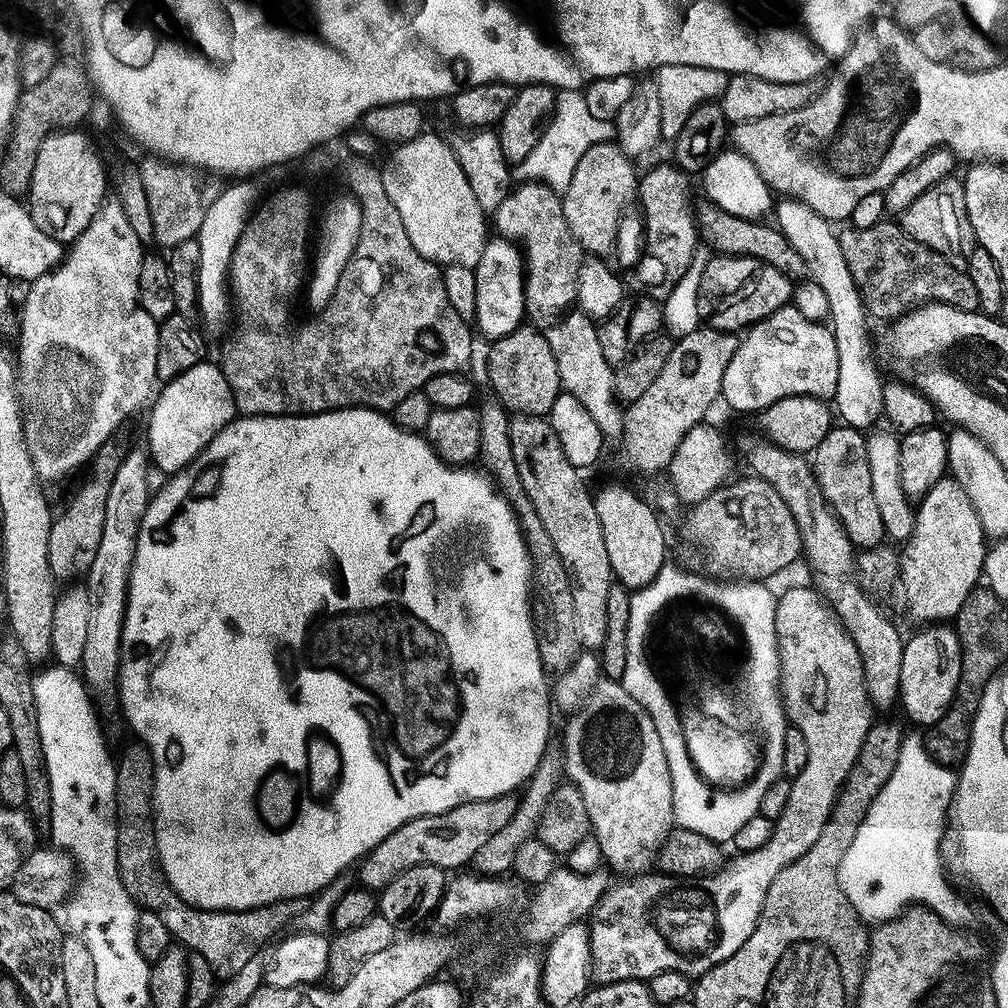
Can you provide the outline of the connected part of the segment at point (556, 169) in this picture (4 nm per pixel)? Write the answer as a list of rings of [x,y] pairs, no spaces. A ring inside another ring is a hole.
[[[560,90],[555,93],[551,113],[539,133],[534,150],[515,165],[514,172],[524,182],[535,182],[553,190],[562,190],[578,164],[578,158],[595,144],[606,144],[613,139],[614,124],[612,120],[594,118],[585,110],[584,99],[576,90]]]

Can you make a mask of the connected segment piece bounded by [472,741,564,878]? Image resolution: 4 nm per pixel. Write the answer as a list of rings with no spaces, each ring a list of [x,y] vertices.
[[[549,741],[545,745],[542,758],[537,760],[535,767],[529,773],[529,780],[523,789],[523,792],[525,792],[523,796],[521,793],[517,801],[517,806],[513,817],[510,818],[510,822],[506,822],[506,825],[502,826],[502,829],[498,830],[475,855],[472,866],[479,875],[500,878],[507,875],[508,873],[506,872],[510,872],[515,867],[516,856],[520,846],[535,837],[535,834],[539,831],[541,816],[545,812],[554,790],[563,781],[563,773],[563,747],[557,741],[556,743]]]

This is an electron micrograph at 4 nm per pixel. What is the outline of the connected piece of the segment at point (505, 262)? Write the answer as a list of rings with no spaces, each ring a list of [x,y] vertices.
[[[503,238],[489,239],[482,250],[482,258],[474,269],[476,273],[476,315],[475,327],[488,336],[489,341],[497,340],[521,327],[524,311],[524,265],[522,252],[513,241]]]

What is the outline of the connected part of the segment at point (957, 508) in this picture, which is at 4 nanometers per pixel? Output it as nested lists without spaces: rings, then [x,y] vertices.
[[[945,478],[938,481],[935,486],[925,494],[918,502],[918,507],[915,509],[916,521],[914,528],[908,539],[903,541],[902,547],[898,552],[898,592],[904,595],[904,604],[908,607],[908,612],[916,620],[924,620],[920,622],[948,622],[951,621],[958,614],[958,610],[962,610],[962,602],[966,602],[966,598],[977,587],[976,583],[981,583],[982,573],[984,571],[984,554],[986,551],[986,533],[982,522],[978,518],[978,514],[974,510],[974,506],[970,502],[970,498],[966,498],[966,490],[962,490],[962,486],[957,484],[951,478]]]

